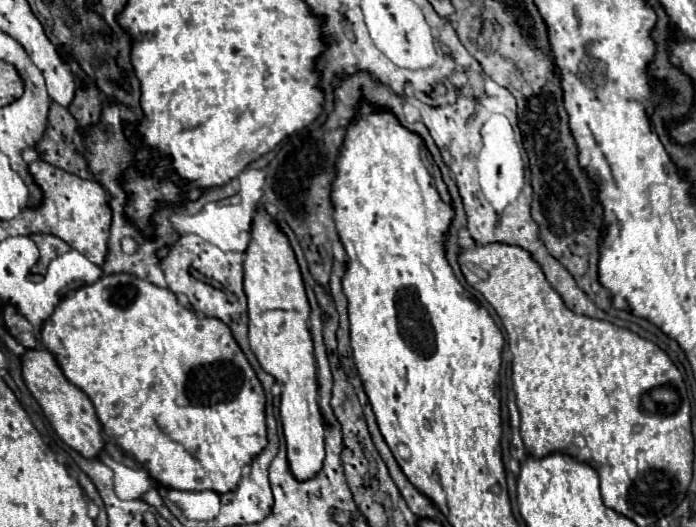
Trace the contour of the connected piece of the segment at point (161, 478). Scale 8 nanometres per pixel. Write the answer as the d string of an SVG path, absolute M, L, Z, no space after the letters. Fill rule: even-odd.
M105 274L101 276L95 284L81 286L75 290L71 296L63 298L55 312L45 320L43 330L41 330L41 344L45 350L49 350L59 368L63 370L65 378L79 386L93 402L99 422L103 430L111 436L117 438L117 444L131 454L147 472L153 480L157 480L161 486L173 488L173 490L215 490L219 494L233 492L241 480L241 470L243 466L251 464L255 456L263 452L267 446L267 424L265 424L265 392L263 386L251 368L249 360L245 358L243 350L233 338L231 328L221 322L219 318L211 316L197 316L191 308L179 304L177 296L169 288L159 288L147 280L141 280L131 274Z

